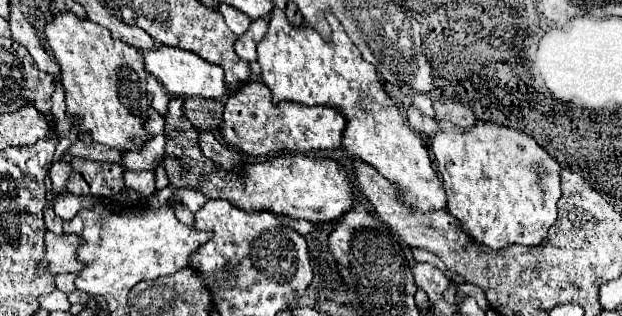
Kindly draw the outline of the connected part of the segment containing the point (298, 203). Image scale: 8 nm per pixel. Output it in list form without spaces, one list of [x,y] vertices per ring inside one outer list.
[[[173,98],[169,102],[169,114],[165,118],[165,170],[169,176],[169,184],[175,188],[193,188],[199,190],[205,198],[223,198],[229,200],[233,206],[245,210],[245,212],[273,212],[281,214],[293,220],[309,220],[309,222],[331,222],[339,220],[345,212],[351,210],[353,206],[353,190],[349,184],[349,176],[345,168],[333,160],[323,160],[323,158],[309,158],[305,154],[281,154],[275,158],[269,158],[265,162],[257,164],[245,164],[239,170],[223,170],[219,164],[211,162],[209,158],[203,156],[199,144],[197,144],[197,130],[189,120],[183,116],[181,110],[183,100]]]

